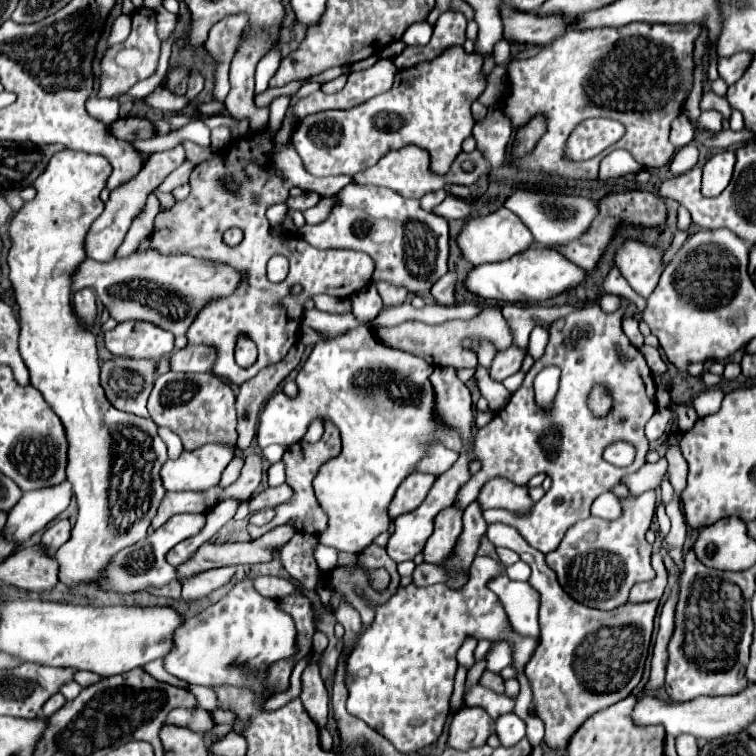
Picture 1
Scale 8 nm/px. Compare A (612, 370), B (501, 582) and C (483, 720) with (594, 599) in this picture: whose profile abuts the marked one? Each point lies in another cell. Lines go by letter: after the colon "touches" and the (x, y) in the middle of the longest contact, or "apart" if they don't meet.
A: touches (565, 533)
B: apart
C: apart

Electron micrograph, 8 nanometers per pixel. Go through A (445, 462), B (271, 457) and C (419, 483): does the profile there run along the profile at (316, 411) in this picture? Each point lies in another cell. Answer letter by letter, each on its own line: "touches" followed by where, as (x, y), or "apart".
A: touches (430, 449)
B: touches (273, 444)
C: touches (395, 492)

